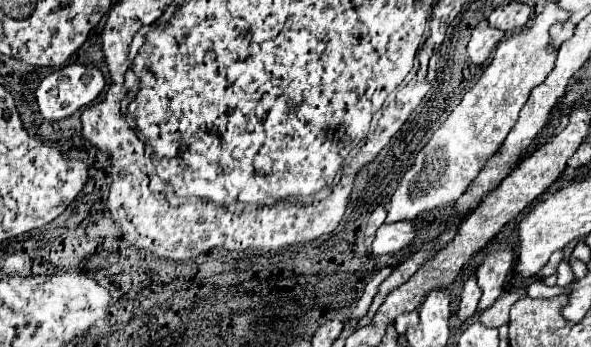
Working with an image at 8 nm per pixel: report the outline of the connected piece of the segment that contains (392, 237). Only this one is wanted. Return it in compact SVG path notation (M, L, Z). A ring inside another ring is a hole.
M400 220L394 224L382 224L370 246L370 254L374 256L396 254L402 248L406 248L414 238L416 238L416 230L412 228L412 222L408 220Z

